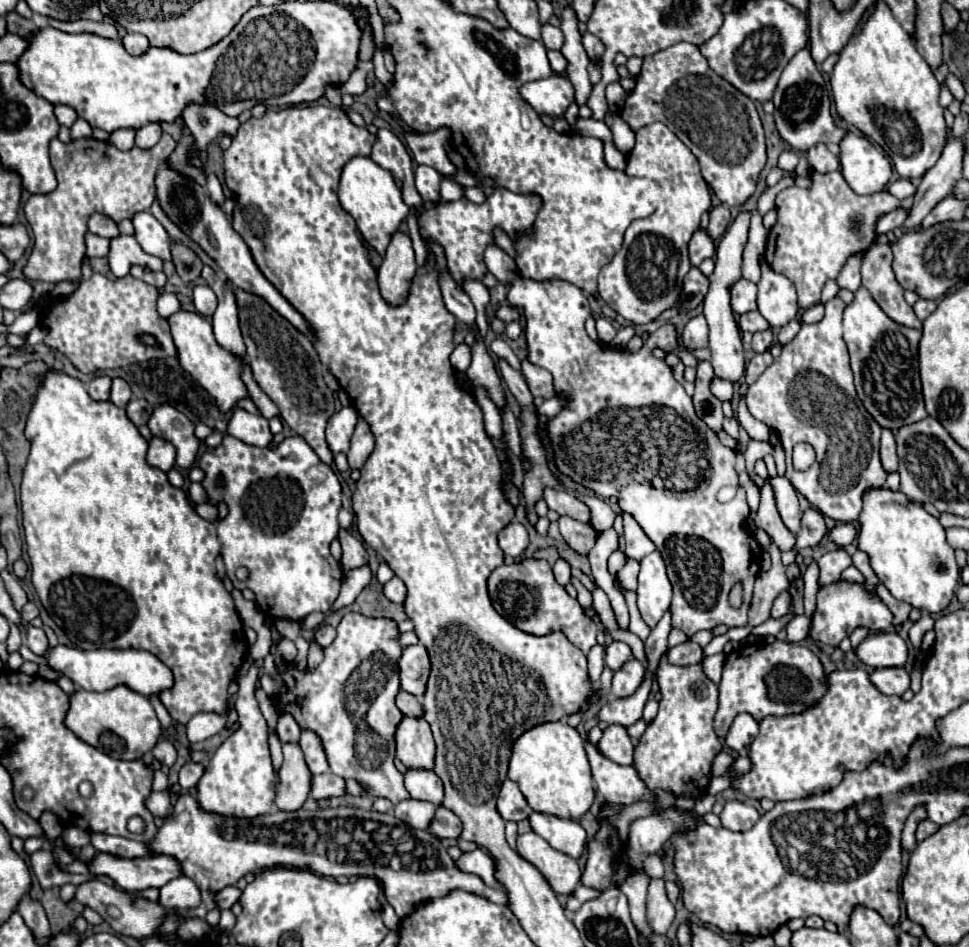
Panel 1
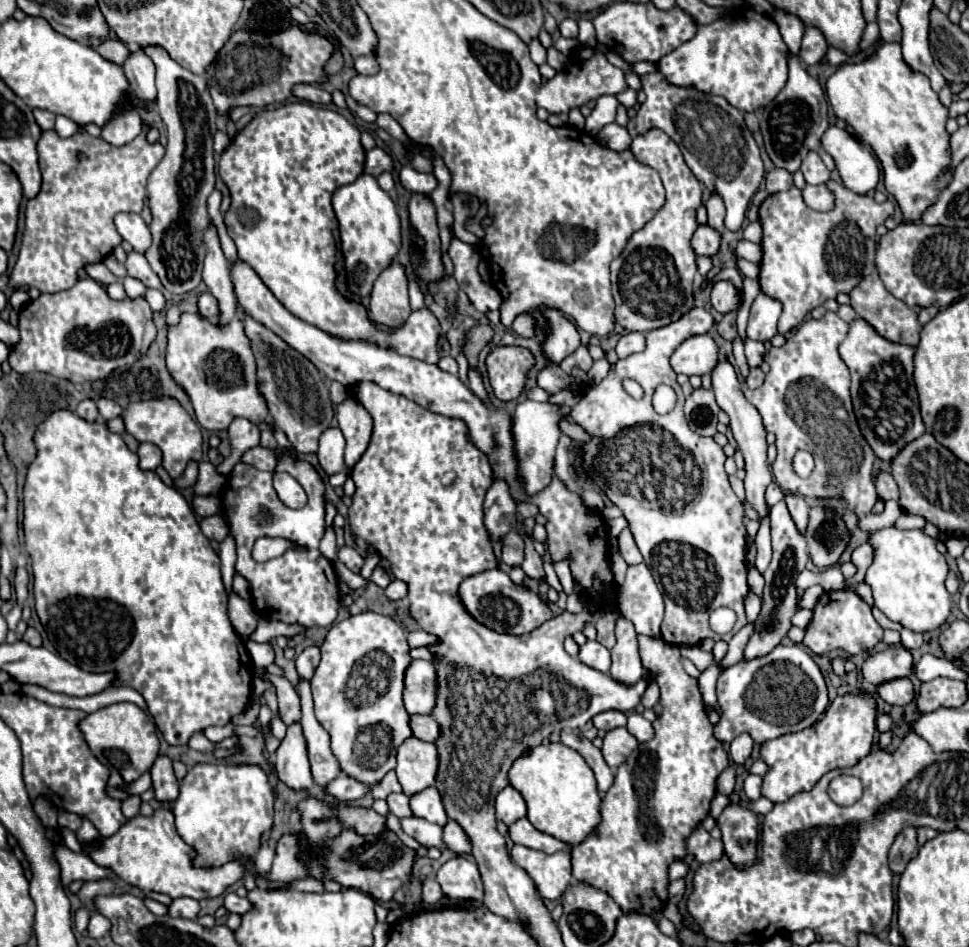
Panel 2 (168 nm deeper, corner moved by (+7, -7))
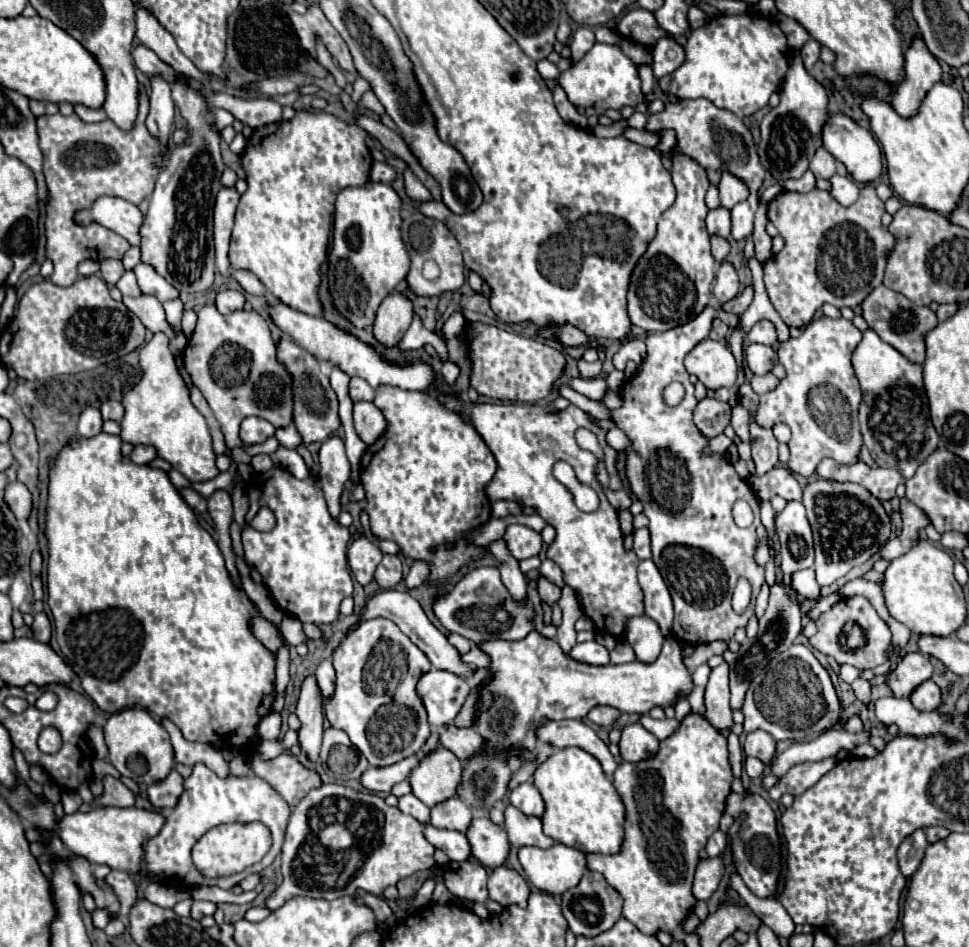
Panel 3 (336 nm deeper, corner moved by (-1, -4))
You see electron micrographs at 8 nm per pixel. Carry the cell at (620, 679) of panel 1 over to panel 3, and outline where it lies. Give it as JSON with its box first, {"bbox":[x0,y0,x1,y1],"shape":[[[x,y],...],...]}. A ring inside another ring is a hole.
{"bbox":[623,615,663,665],"shape":[[[645,615],[627,619],[623,637],[633,647],[635,659],[643,661],[645,665],[647,665],[647,661],[655,661],[655,657],[659,657],[659,653],[661,653],[663,635],[661,635],[657,623]]]}

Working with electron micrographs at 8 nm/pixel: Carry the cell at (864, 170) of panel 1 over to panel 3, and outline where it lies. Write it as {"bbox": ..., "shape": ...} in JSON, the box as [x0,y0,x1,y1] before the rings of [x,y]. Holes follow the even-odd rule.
{"bbox":[823,113,883,183],"shape":[[[841,113],[829,117],[829,121],[827,121],[825,127],[823,127],[823,147],[825,147],[837,161],[841,161],[841,163],[847,167],[849,175],[851,175],[857,183],[873,183],[875,179],[881,177],[883,157],[881,157],[879,145],[877,145],[877,141],[875,141],[875,137],[873,137],[867,129],[859,127],[851,117],[841,115]]]}

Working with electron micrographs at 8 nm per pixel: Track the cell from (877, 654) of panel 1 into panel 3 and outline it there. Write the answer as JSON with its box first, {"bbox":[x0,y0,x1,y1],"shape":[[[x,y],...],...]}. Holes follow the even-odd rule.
{"bbox":[887,651,933,697],"shape":[[[915,651],[899,659],[893,671],[887,673],[887,685],[895,697],[907,697],[917,685],[927,681],[933,673],[929,657]]]}

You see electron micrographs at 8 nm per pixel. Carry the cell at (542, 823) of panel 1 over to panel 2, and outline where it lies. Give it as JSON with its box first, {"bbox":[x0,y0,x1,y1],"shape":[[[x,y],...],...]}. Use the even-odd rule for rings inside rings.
{"bbox":[509,818,565,854],"shape":[[[521,818],[509,826],[509,838],[515,844],[527,846],[531,850],[541,850],[545,854],[555,854],[565,848],[565,844],[561,840],[555,840],[553,836],[547,836],[547,834],[539,832],[537,828],[533,828],[533,824],[527,818]]]}

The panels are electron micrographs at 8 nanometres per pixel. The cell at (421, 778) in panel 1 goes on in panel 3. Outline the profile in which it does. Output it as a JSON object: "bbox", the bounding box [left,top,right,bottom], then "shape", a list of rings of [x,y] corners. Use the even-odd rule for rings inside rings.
{"bbox":[431,797,471,833],"shape":[[[449,797],[447,801],[441,801],[439,805],[431,807],[431,825],[439,829],[455,829],[465,833],[471,823],[471,817],[471,809],[459,797]]]}

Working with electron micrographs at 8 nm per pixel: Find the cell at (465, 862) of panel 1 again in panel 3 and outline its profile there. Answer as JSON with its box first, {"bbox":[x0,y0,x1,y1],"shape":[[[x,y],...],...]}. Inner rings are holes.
{"bbox":[443,859,489,903],"shape":[[[467,859],[461,863],[449,861],[443,867],[443,881],[447,889],[459,899],[485,903],[489,899],[487,879],[489,879],[487,869],[473,859]]]}

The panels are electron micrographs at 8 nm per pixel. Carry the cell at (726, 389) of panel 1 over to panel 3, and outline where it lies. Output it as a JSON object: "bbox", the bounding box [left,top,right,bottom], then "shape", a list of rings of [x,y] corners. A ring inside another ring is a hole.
{"bbox":[731,405,749,443],"shape":[[[741,405],[733,407],[733,417],[731,417],[731,427],[735,429],[737,437],[749,443],[749,411]]]}

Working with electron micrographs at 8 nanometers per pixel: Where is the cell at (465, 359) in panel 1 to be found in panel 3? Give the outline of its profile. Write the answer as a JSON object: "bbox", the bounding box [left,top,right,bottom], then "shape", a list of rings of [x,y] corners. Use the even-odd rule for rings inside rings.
{"bbox":[441,361,459,385],"shape":[[[445,361],[445,363],[443,363],[443,369],[441,369],[441,379],[443,379],[447,385],[453,385],[457,377],[459,377],[459,365],[453,363],[453,361]]]}

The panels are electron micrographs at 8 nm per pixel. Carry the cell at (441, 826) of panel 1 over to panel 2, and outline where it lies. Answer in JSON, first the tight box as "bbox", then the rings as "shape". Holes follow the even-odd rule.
{"bbox":[443,820,471,856],"shape":[[[449,820],[443,830],[445,830],[443,840],[445,840],[445,844],[447,844],[447,848],[451,852],[455,852],[459,856],[471,854],[471,840],[469,840],[469,836],[465,834],[465,830],[455,820]]]}

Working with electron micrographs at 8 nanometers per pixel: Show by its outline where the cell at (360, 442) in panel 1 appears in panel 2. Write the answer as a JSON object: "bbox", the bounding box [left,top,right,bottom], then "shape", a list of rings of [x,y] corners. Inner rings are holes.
{"bbox":[335,398,373,468],"shape":[[[347,398],[343,404],[339,404],[335,412],[339,420],[339,430],[343,432],[345,442],[347,442],[345,464],[347,468],[353,468],[369,446],[373,420],[371,420],[371,414],[353,398]]]}

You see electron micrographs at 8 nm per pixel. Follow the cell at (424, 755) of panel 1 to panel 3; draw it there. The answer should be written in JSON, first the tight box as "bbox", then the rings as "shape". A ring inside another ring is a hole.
{"bbox":[409,747,461,807],"shape":[[[445,747],[435,749],[435,753],[427,753],[427,757],[419,759],[417,767],[409,773],[413,795],[421,799],[427,807],[453,797],[459,781],[461,761]]]}

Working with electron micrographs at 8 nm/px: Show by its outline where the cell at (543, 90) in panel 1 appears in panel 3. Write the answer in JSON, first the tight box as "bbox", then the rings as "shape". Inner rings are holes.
{"bbox":[557,43,643,111],"shape":[[[595,43],[581,61],[573,63],[567,71],[559,75],[557,83],[563,87],[567,99],[575,107],[583,109],[595,107],[597,111],[605,111],[605,109],[621,109],[625,105],[635,107],[637,103],[643,103],[643,91],[637,67],[629,57],[621,53],[617,45]]]}

